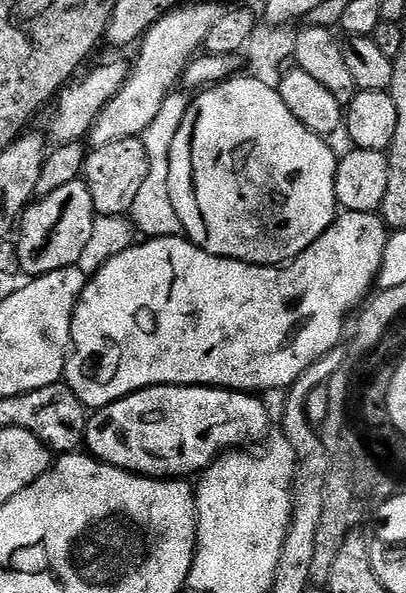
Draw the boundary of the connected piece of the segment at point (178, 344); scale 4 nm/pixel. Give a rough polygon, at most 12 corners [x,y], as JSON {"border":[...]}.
{"border":[[345,211],[282,266],[181,235],[86,280],[64,380],[285,391],[374,288]]}

